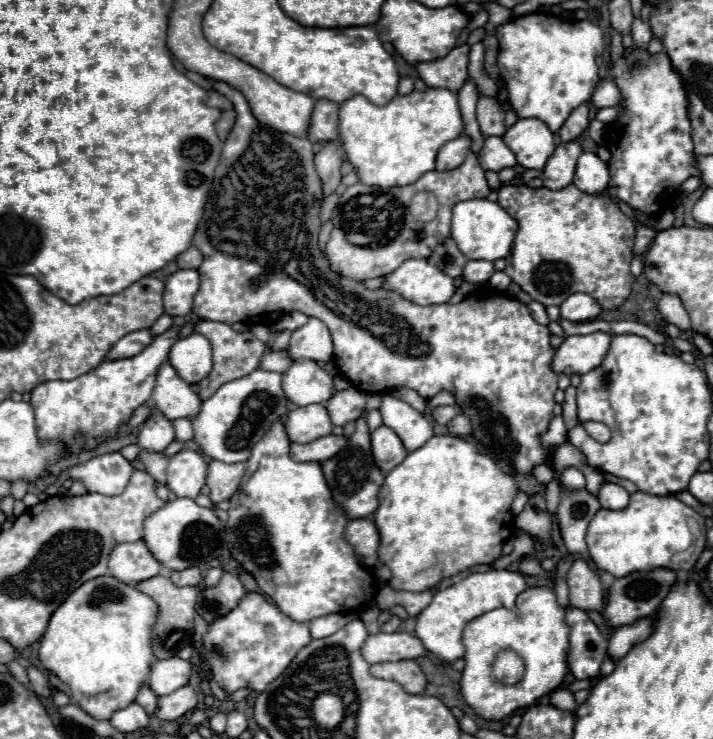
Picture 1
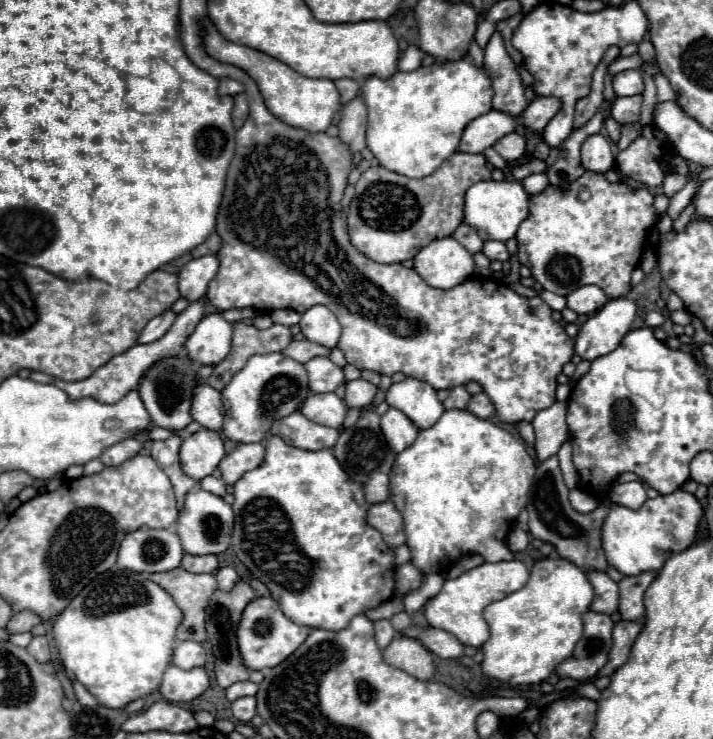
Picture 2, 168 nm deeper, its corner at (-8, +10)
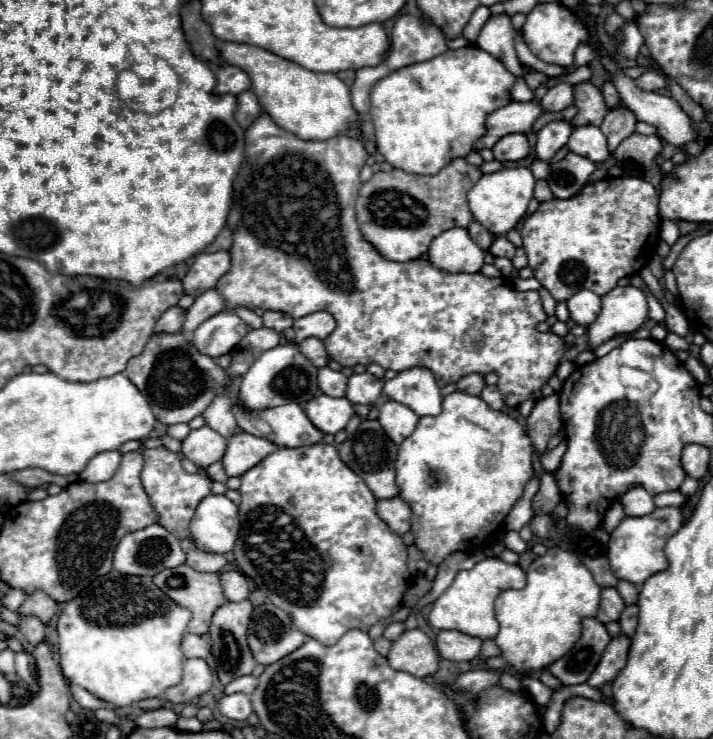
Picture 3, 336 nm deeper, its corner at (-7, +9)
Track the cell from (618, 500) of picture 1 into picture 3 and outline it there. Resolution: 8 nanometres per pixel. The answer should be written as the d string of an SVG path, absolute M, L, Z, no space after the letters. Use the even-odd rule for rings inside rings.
M634 487L630 489L628 493L622 495L622 507L624 507L624 513L626 517L642 517L642 515L650 515L656 505L652 501L652 495L642 489L642 487Z

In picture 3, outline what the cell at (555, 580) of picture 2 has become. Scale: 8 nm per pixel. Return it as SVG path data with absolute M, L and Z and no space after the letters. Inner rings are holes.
M558 547L536 557L526 575L528 583L524 589L508 589L496 599L500 631L494 641L502 651L502 659L506 659L516 671L534 673L552 665L572 649L572 645L580 639L582 619L594 617L598 611L602 589L576 555Z

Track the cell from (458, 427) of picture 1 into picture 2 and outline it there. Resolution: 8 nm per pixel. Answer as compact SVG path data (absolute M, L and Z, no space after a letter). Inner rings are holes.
M483 392L471 396L469 406L465 410L469 410L471 414L477 414L477 418L491 418L493 416L493 404L487 398L487 394L483 394Z

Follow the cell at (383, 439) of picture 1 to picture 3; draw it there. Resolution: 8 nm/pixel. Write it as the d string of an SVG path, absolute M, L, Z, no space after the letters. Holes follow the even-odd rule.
M386 401L380 407L378 421L384 427L386 435L396 445L400 445L414 431L414 427L418 423L418 415L412 409L408 409L406 405L398 403L398 401Z

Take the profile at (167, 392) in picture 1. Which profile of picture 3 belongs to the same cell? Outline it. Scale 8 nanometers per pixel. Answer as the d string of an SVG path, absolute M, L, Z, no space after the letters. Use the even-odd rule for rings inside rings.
M218 395L202 415L206 419L206 425L218 431L226 439L230 439L238 431L236 419L230 411L230 399L226 395Z

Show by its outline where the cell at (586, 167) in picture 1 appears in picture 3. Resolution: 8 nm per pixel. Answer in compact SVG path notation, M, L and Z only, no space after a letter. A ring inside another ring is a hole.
M584 125L584 127L574 127L568 149L576 155L582 155L594 163L606 161L610 157L604 133L596 125Z

